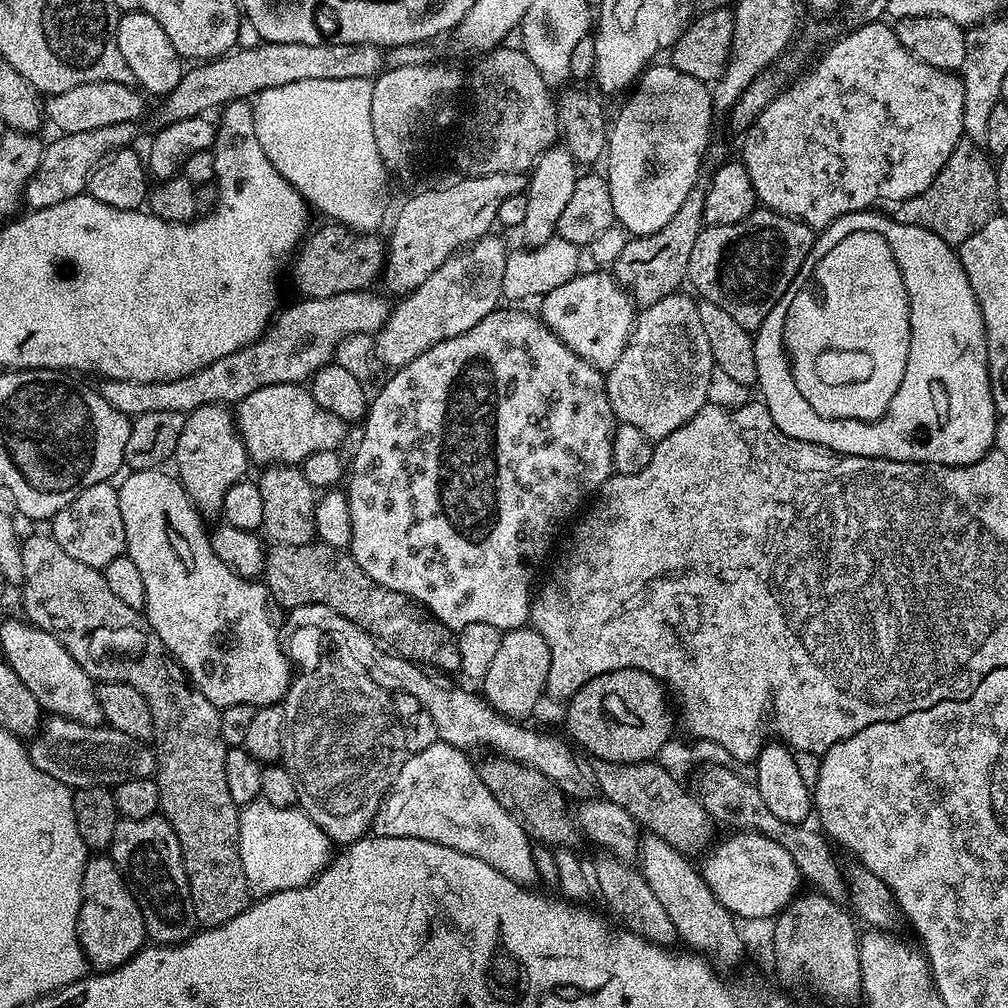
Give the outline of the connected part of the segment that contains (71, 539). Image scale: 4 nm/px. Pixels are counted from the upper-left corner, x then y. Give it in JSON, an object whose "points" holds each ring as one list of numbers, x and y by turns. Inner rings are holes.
{"points":[[112,482,86,486,74,502,70,502,50,521,50,535,70,554,70,558,78,558,78,562,86,562,86,566,94,566,101,570,114,558,125,555,126,530,122,526,122,510,117,485]]}

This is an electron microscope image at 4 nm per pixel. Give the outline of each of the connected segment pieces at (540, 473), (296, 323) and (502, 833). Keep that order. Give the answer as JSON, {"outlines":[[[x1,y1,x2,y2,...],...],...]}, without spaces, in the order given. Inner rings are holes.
{"outlines":[[[494,311,482,318,478,326,470,326,470,330,430,346,406,366,395,369,389,375,392,377,381,386,380,393,371,397,362,421,364,433,352,456,352,473,349,471,346,476,353,559,371,580,408,596,417,605,425,604,433,617,453,630,462,630,471,624,489,624,501,630,525,627,532,615,536,571,543,566,556,535,568,519,571,521,585,507,589,497,614,475,614,417,601,369,574,354,543,319,533,316,524,312]],[[361,290,359,292,347,292,346,294,334,294,330,298,310,300,307,298,297,299,297,304,292,304,288,309,277,311,267,332,253,344,247,344,244,348,234,350,234,354,226,354,210,366,198,370,194,374,186,374,177,380,168,382,122,382,121,380,104,380,99,385,100,395,110,402,125,416,135,418,142,414,150,414,154,410,170,410,171,412,183,412,185,414,198,410,207,404,222,404,235,406,239,400,246,398,246,394,254,394,262,386,278,386,279,384,299,384,311,381,319,368,333,363,336,347,341,340,350,334,362,334,363,332,375,334,380,327,387,322,388,316,393,312,393,305,388,305,387,295,379,296,374,290]],[[437,742,426,750,413,752,405,760,398,778,385,796,370,832,386,838,422,838,482,858,494,870,506,874,515,884,532,886,536,880,533,841,498,804,482,782,477,765,468,761,469,753]]]}

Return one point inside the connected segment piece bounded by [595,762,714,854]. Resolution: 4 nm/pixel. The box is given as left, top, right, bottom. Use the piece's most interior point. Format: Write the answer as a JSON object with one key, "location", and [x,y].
{"location":[649,792]}

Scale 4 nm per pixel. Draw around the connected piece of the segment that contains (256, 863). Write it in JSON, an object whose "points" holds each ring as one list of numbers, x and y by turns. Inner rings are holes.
{"points":[[262,799,252,800,241,809,239,856,249,891,255,897,282,890,301,888,331,863,334,846,317,824,297,807,272,807]]}

